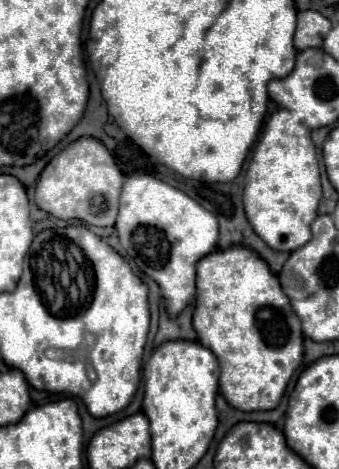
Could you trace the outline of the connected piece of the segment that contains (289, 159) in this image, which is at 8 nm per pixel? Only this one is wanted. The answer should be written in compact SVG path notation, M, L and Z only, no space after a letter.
M278 109L264 125L246 171L244 211L256 235L274 251L292 253L310 241L310 225L322 199L320 169L310 129L294 121L288 109Z

